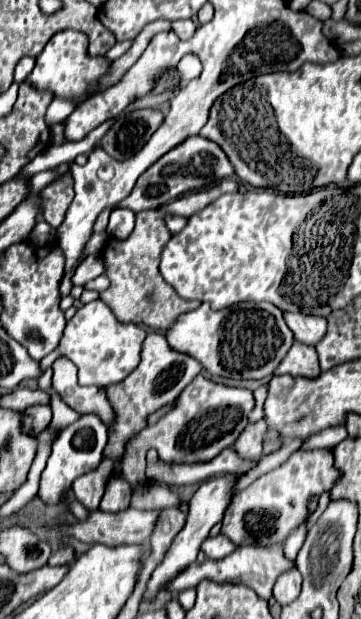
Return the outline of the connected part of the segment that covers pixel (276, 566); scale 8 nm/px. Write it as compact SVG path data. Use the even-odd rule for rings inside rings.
M283 543L281 545L269 545L269 549L265 549L265 545L241 545L235 549L235 553L231 553L229 557L221 559L221 561L205 561L201 565L193 563L189 565L185 571L181 571L169 585L167 591L177 595L189 587L195 587L197 581L203 579L211 579L211 581L231 581L231 583L243 583L249 589L253 589L259 597L263 597L265 601L269 601L269 597L273 595L273 585L279 579L279 575L287 573L289 569L295 569L295 561L287 559L283 553Z

